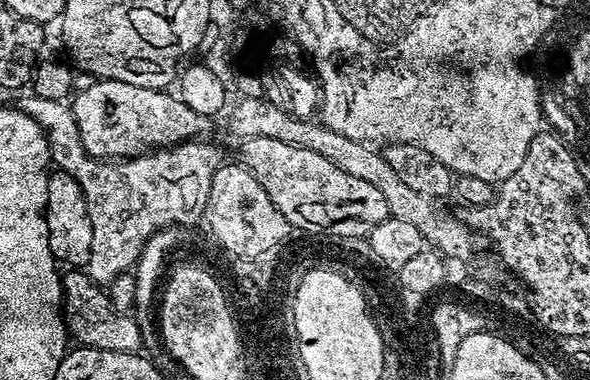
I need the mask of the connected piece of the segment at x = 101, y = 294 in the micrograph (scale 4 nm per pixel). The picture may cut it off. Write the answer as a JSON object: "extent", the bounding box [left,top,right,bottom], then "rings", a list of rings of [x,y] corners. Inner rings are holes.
{"extent":[62,270,142,353],"rings":[[[66,270],[62,278],[62,320],[67,333],[74,336],[83,348],[96,350],[116,350],[117,352],[141,353],[142,335],[137,319],[133,315],[118,312],[112,306],[109,295],[82,270]]]}

